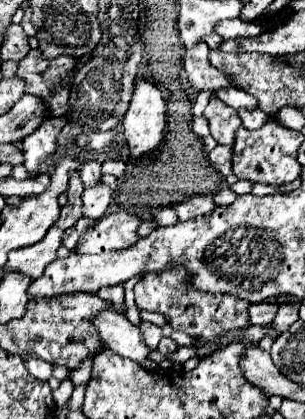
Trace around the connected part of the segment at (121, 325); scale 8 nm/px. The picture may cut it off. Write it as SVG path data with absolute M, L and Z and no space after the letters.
M104 309L94 317L94 325L98 329L100 341L106 343L114 353L136 363L148 361L150 349L142 343L138 327L132 325L124 315Z

